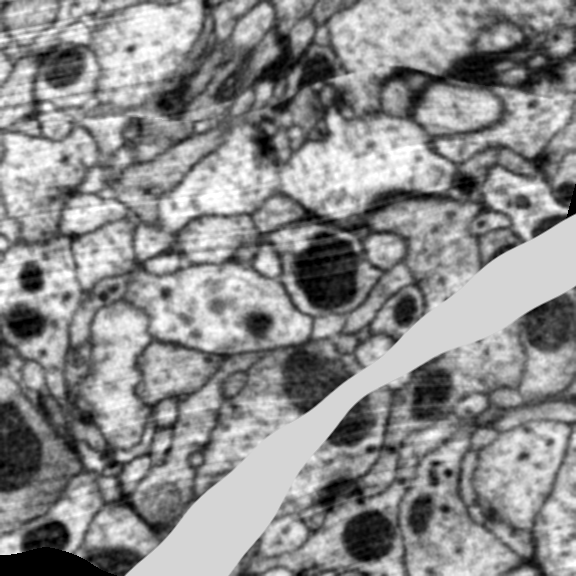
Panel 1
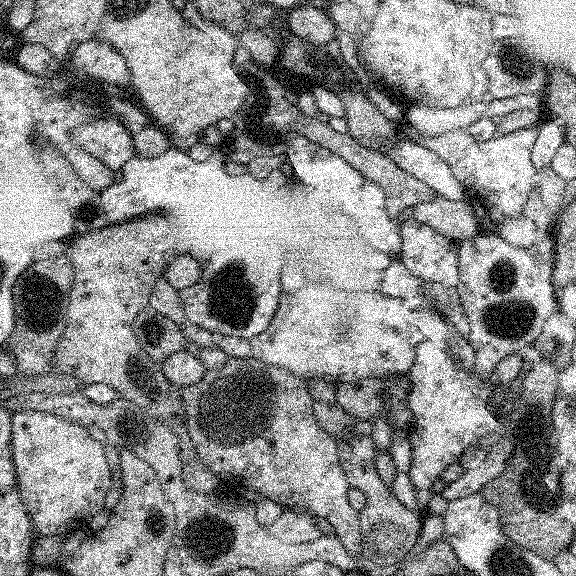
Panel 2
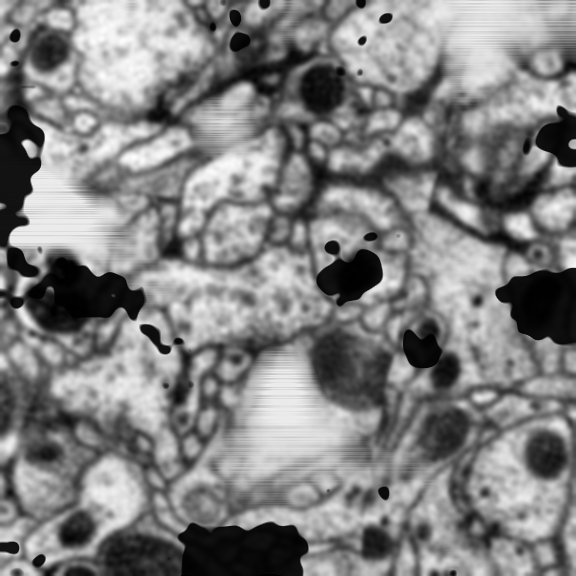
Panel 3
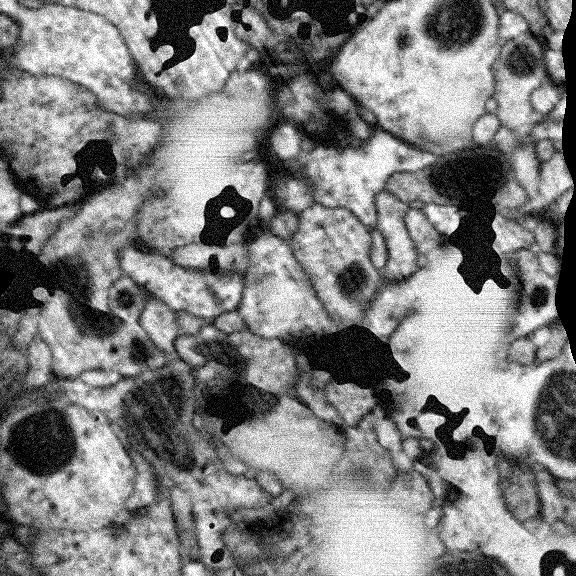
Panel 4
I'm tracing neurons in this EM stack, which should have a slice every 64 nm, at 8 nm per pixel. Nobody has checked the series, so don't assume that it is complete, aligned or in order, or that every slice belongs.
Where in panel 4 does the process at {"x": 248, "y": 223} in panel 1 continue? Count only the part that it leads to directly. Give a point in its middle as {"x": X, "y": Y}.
{"x": 333, "y": 246}

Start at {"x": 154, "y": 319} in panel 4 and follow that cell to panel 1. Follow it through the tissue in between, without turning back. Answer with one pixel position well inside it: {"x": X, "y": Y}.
{"x": 375, "y": 351}

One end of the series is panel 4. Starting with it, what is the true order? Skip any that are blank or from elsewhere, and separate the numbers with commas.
4, 3, 2, 1

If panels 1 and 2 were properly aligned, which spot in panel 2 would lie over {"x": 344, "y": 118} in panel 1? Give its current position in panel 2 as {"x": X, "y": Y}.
{"x": 202, "y": 158}

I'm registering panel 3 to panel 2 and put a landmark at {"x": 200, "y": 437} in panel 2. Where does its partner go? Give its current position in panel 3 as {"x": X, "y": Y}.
{"x": 381, "y": 443}

